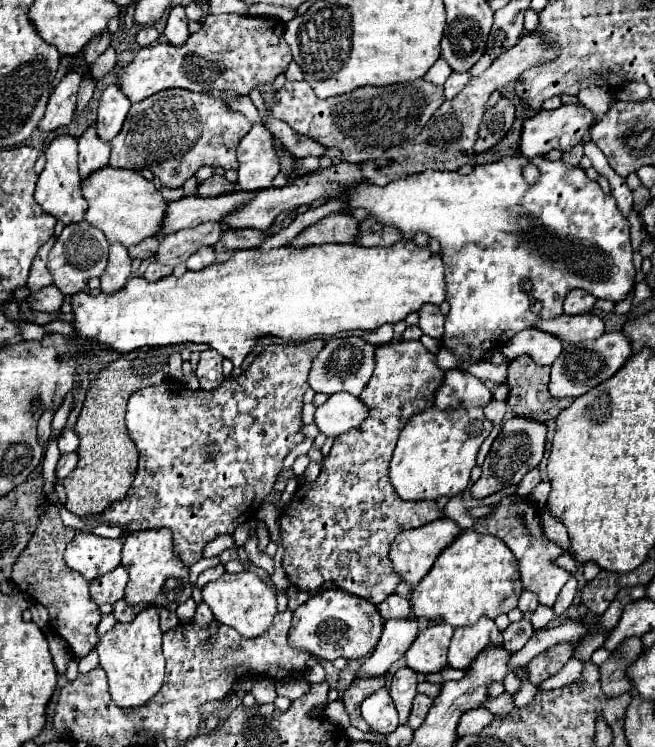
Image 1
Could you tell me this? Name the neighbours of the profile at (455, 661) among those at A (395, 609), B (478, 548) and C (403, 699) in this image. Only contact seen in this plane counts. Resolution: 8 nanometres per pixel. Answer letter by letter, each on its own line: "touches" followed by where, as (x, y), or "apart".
A: apart
B: touches (476, 621)
C: apart

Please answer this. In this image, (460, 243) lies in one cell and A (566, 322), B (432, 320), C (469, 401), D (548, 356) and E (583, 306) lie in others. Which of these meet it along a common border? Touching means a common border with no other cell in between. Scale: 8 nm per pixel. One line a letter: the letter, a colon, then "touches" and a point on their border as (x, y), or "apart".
A: touches (548, 318)
B: touches (443, 327)
C: touches (462, 370)
D: touches (515, 334)
E: touches (574, 289)

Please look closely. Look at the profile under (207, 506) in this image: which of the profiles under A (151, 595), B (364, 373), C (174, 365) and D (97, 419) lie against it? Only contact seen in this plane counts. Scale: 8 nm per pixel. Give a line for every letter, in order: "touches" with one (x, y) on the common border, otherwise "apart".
A: touches (171, 541)
B: touches (311, 363)
C: touches (175, 380)
D: touches (133, 441)

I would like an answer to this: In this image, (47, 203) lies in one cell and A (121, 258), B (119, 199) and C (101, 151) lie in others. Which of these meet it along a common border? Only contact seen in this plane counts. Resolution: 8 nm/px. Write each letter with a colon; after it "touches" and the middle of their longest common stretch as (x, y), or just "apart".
A: apart
B: touches (84, 198)
C: touches (78, 159)

